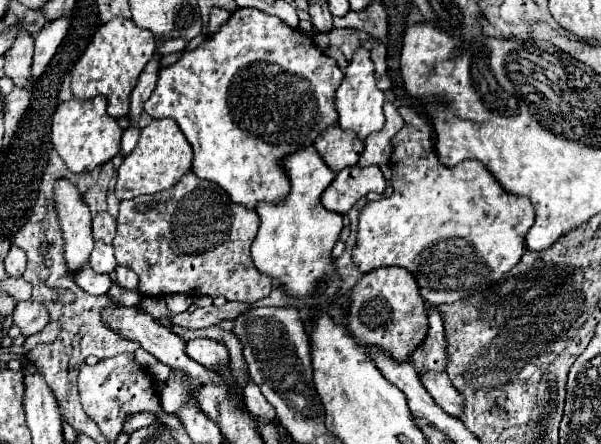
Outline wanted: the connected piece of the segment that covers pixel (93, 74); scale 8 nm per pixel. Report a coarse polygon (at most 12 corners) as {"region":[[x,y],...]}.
{"region":[[131,20],[103,24],[71,70],[75,98],[107,98],[127,116],[155,36]]}

